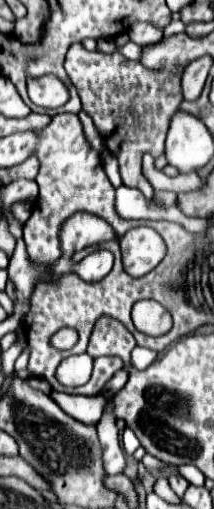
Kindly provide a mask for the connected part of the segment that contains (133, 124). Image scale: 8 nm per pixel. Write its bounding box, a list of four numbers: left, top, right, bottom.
[64,44,182,200]

